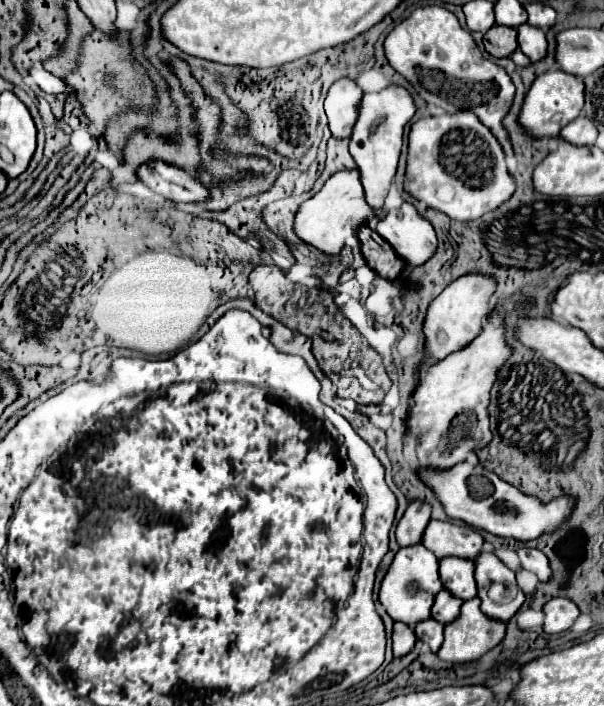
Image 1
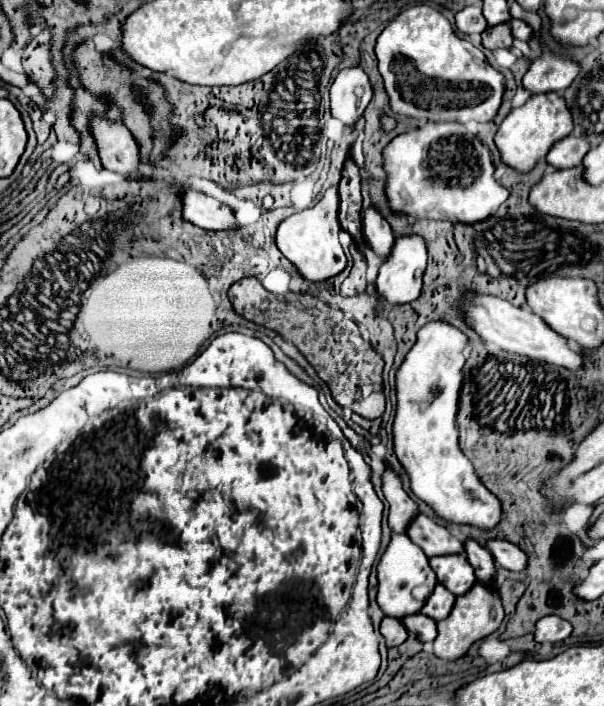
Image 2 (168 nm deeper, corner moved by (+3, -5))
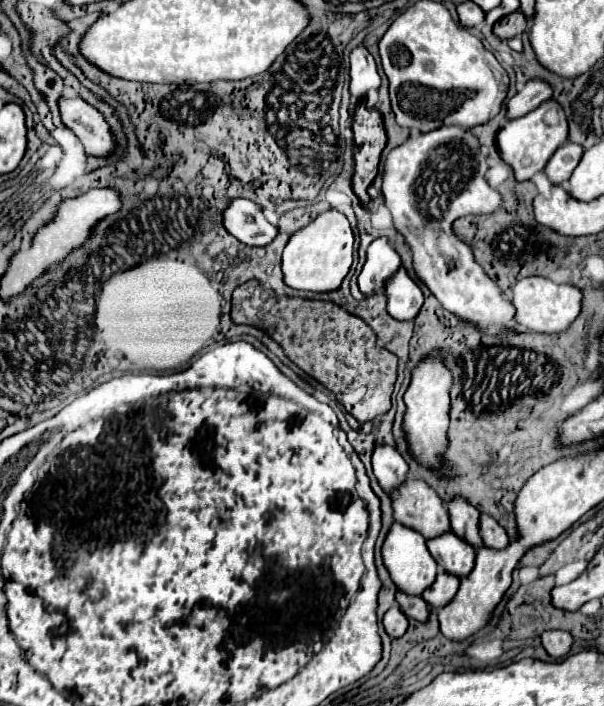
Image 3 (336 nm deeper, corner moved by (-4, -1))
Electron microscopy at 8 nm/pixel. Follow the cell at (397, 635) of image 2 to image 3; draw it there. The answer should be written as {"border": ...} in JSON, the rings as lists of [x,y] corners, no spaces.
{"border":[[[399,605],[391,607],[391,609],[385,613],[383,625],[385,625],[385,631],[387,631],[387,635],[389,635],[391,639],[397,639],[397,637],[405,635],[405,631],[407,631],[407,617],[405,617],[405,613],[401,613]]]}

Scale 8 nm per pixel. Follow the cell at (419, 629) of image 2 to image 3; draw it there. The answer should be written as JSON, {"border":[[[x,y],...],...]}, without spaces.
{"border":[[[397,593],[397,603],[409,619],[429,621],[429,605],[423,601],[423,597],[409,597],[405,593]]]}

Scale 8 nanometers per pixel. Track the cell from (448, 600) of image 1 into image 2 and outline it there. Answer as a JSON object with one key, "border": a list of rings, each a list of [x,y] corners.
{"border":[[[438,583],[434,587],[432,595],[426,599],[426,603],[422,607],[422,613],[428,615],[428,617],[432,617],[434,621],[440,621],[440,619],[444,619],[444,617],[450,615],[450,609],[452,609],[454,601],[456,601],[456,597],[444,585]]]}

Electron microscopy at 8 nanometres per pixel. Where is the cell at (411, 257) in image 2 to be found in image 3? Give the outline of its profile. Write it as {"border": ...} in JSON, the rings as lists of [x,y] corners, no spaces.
{"border":[[[399,267],[397,273],[393,273],[389,281],[385,281],[385,295],[389,315],[399,321],[413,319],[423,305],[423,291],[409,277],[405,267]]]}

